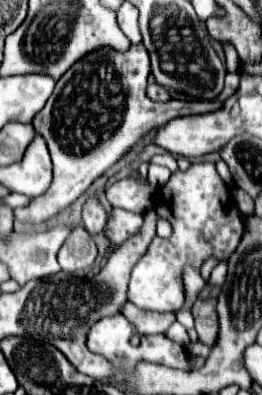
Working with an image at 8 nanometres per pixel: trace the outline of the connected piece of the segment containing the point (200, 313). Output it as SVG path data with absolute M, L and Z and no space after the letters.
M198 300L192 306L192 314L196 320L196 332L198 340L206 346L214 346L218 340L220 324L218 324L218 314L216 314L216 304L210 300Z

